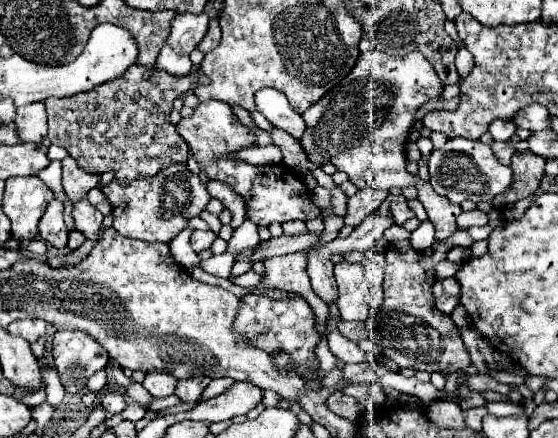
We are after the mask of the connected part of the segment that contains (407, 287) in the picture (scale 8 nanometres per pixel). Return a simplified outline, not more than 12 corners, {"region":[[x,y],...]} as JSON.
{"region":[[411,242],[385,252],[383,306],[367,330],[399,368],[471,364],[433,306],[433,274]]}

